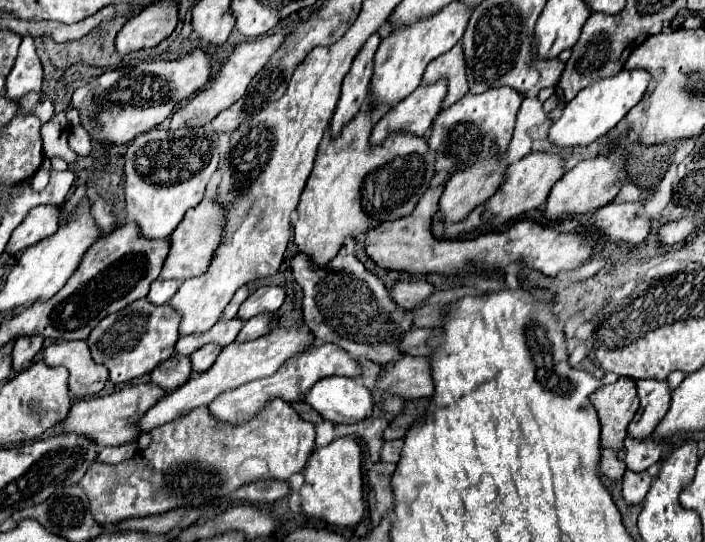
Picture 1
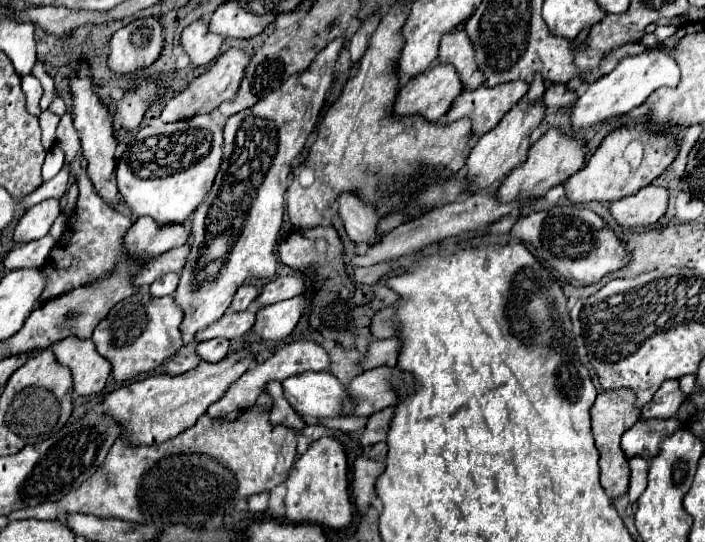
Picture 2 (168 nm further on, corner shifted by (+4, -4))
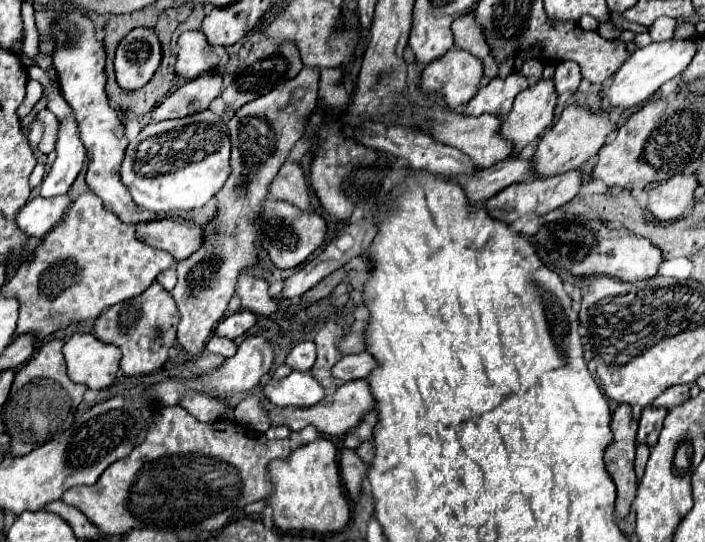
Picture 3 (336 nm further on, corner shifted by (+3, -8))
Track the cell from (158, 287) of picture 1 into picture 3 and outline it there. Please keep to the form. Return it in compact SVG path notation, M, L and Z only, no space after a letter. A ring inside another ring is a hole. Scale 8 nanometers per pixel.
M175 268L163 270L163 272L157 276L157 282L159 282L159 284L163 284L163 288L171 292L171 290L175 288L175 284L177 284L177 272L175 272Z

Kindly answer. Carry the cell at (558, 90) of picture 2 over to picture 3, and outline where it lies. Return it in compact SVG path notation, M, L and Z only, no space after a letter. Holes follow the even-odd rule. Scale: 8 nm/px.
M565 60L557 64L557 72L555 72L555 88L559 94L563 92L575 92L579 88L581 82L581 70L577 66L577 62Z

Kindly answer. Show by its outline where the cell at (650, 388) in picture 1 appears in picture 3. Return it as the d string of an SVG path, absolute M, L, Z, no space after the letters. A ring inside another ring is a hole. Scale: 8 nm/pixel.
M677 384L677 386L669 386L661 396L657 396L653 406L669 410L671 406L679 406L687 398L689 398L689 386L687 384Z

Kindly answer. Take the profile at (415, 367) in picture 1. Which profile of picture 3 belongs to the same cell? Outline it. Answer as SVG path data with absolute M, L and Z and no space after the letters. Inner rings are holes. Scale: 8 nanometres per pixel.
M353 380L349 384L339 386L333 394L327 394L321 402L317 402L317 406L309 406L309 408L277 408L263 396L261 396L261 406L269 414L271 426L287 426L289 430L299 432L307 424L313 424L321 434L339 436L339 434L347 434L353 426L357 426L357 422L361 422L363 414L375 408L375 402L373 402L373 396L369 392L367 380Z

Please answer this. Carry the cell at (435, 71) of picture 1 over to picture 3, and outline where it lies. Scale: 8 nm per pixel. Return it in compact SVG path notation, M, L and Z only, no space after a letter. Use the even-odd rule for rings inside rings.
M467 12L463 16L459 16L455 22L453 22L453 36L455 36L455 44L461 48L461 50L469 50L473 56L477 56L483 64L485 64L485 74L489 78L497 76L499 74L499 66L497 66L497 60L495 56L491 54L491 48L487 46L485 42L485 36L483 36L483 30L481 26L477 24L475 20L475 12Z

